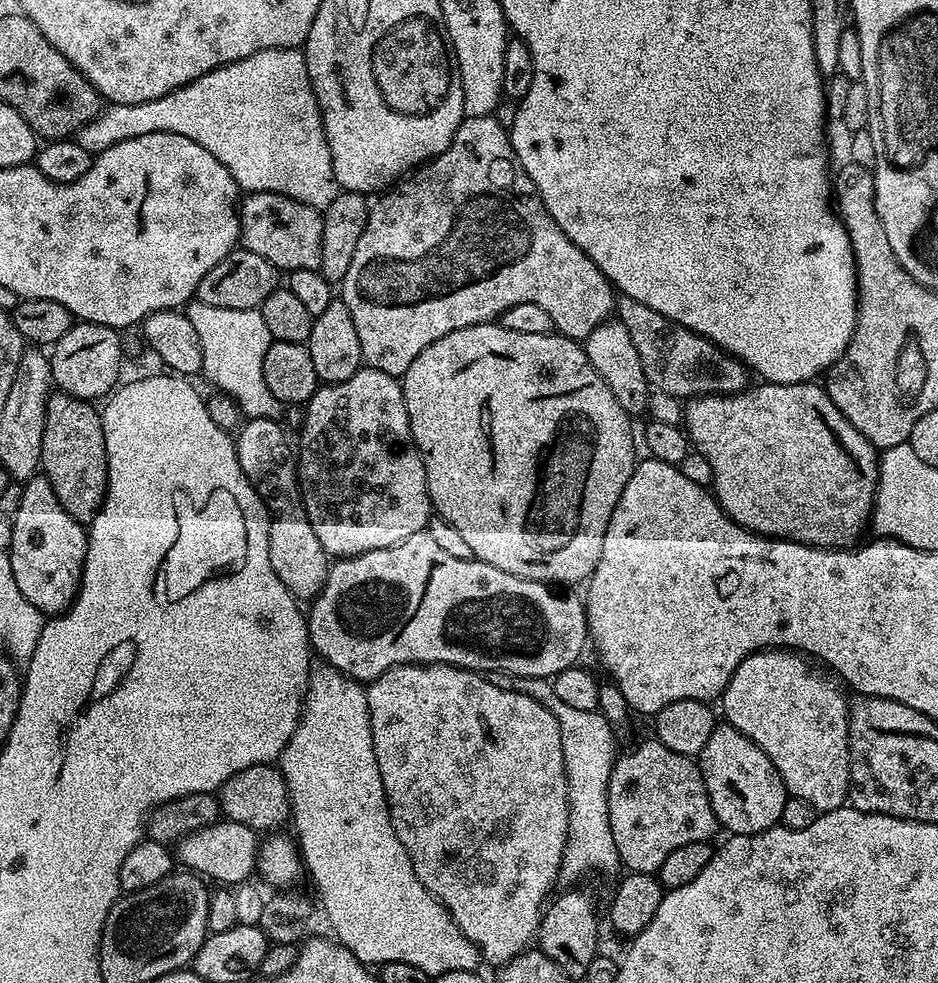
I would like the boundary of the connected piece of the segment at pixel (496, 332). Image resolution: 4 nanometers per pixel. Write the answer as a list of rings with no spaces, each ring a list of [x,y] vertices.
[[[498,322],[475,324],[454,330],[454,334],[446,334],[438,338],[438,342],[426,346],[426,350],[410,362],[410,370],[404,372],[402,387],[410,435],[426,470],[426,486],[435,515],[450,522],[450,526],[462,534],[473,557],[490,566],[498,566],[498,570],[506,570],[506,574],[539,580],[549,586],[587,581],[598,566],[598,558],[602,558],[602,538],[606,538],[610,514],[614,514],[614,506],[618,506],[618,498],[622,498],[622,490],[626,490],[626,482],[630,482],[630,474],[636,469],[638,440],[632,437],[629,412],[618,402],[610,386],[602,382],[598,370],[590,366],[590,358],[586,358],[583,347],[568,336],[552,332],[522,334],[519,330],[506,330]]]

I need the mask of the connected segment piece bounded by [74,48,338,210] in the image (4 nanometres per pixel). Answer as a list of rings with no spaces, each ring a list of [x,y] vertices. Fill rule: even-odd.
[[[271,48],[250,54],[250,58],[210,70],[210,74],[202,74],[202,78],[154,102],[112,104],[105,107],[96,119],[79,128],[74,138],[82,150],[95,154],[105,152],[118,142],[142,138],[142,134],[155,132],[182,134],[182,138],[198,142],[202,150],[210,150],[210,154],[214,154],[214,158],[218,158],[218,162],[230,170],[237,189],[245,193],[277,192],[317,210],[328,208],[338,194],[322,114],[300,48]]]

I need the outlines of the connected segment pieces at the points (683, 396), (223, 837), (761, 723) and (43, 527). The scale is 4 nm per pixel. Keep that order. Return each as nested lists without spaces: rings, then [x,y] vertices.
[[[624,293],[615,297],[614,312],[629,331],[637,347],[643,373],[653,389],[674,394],[681,400],[689,400],[694,396],[732,395],[747,387],[746,380],[750,374],[744,364],[704,336],[658,314],[650,306]]]
[[[223,818],[215,824],[206,826],[202,830],[194,830],[180,843],[175,845],[174,856],[180,860],[185,869],[196,873],[205,881],[213,882],[220,886],[235,886],[253,879],[258,868],[258,834],[250,826],[242,826],[242,822],[225,820]]]
[[[795,650],[756,652],[747,656],[738,670],[734,670],[722,697],[726,723],[746,734],[746,738],[750,738],[750,742],[754,742],[754,746],[758,746],[758,750],[770,758],[789,796],[810,802],[817,813],[845,807],[852,783],[852,754],[848,751],[850,700],[844,697],[845,689],[827,671],[819,670],[824,671]]]
[[[43,474],[23,481],[22,485],[21,501],[16,514],[11,517],[12,541],[7,550],[10,570],[14,570],[14,582],[18,582],[18,590],[22,590],[22,598],[26,598],[26,602],[30,602],[45,614],[59,614],[76,601],[88,549],[88,534],[81,521],[75,520],[70,514],[66,514],[66,510],[62,510],[58,494],[54,494],[54,486],[50,486]]]

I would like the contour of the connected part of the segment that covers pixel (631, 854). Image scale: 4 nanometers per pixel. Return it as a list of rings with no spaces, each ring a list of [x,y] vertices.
[[[655,738],[642,741],[637,748],[630,749],[625,756],[623,753],[617,759],[610,774],[608,797],[614,846],[618,846],[618,858],[628,872],[659,873],[662,862],[666,862],[666,857],[673,850],[679,850],[689,842],[711,841],[712,835],[718,832],[716,815],[706,794],[699,763],[691,756],[674,754],[670,746],[662,746],[662,742]]]

